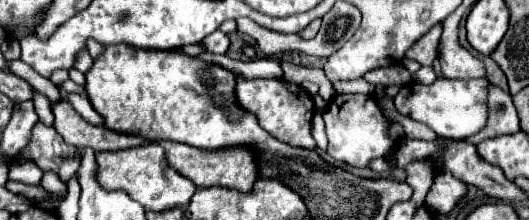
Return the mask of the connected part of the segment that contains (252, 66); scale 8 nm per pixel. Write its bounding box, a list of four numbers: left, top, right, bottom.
[198,52,282,78]

